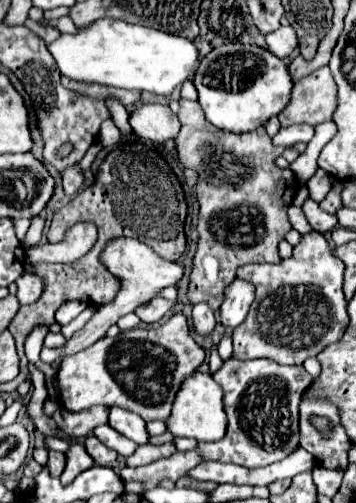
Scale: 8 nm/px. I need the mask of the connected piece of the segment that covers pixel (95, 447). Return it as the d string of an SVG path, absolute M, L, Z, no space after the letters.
M86 436L86 440L84 440L84 448L88 450L88 454L92 456L92 460L96 462L96 464L104 464L104 466L108 466L108 464L112 464L116 458L118 458L118 454L114 452L114 450L110 450L110 448L106 448L96 436Z

